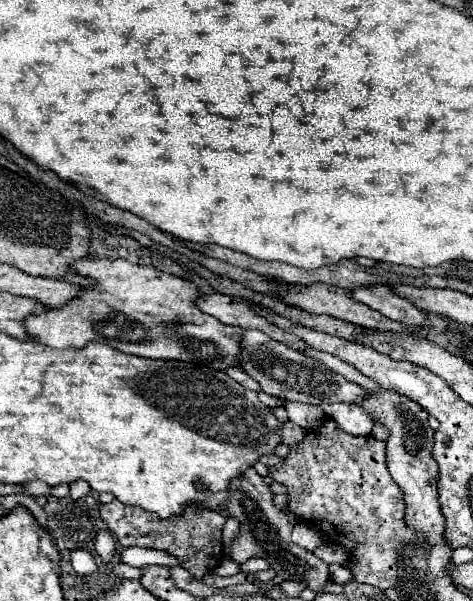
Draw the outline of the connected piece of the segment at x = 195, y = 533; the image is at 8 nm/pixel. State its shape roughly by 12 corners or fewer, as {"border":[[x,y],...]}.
{"border":[[100,504],[122,546],[166,550],[194,578],[224,560],[226,516],[186,508],[168,520]]}

